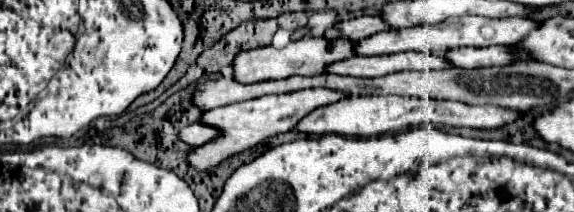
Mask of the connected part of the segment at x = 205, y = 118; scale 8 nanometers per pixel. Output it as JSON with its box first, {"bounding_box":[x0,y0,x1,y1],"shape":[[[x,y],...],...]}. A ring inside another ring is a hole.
{"bounding_box":[186,88,348,172],"shape":[[[312,88],[312,90],[278,94],[278,96],[264,96],[264,98],[256,98],[256,100],[244,100],[244,102],[238,102],[238,104],[228,104],[228,106],[222,106],[222,108],[208,110],[200,116],[200,124],[216,128],[220,132],[220,138],[216,136],[212,142],[202,144],[202,146],[194,148],[192,152],[188,152],[186,162],[188,162],[190,168],[194,168],[198,172],[216,168],[226,158],[240,154],[244,150],[250,150],[270,136],[290,132],[296,126],[298,118],[304,118],[304,114],[312,112],[316,106],[332,104],[332,102],[344,98],[344,96],[348,96],[348,94],[340,94],[340,92],[332,92],[332,90],[324,90],[324,88]]]}

